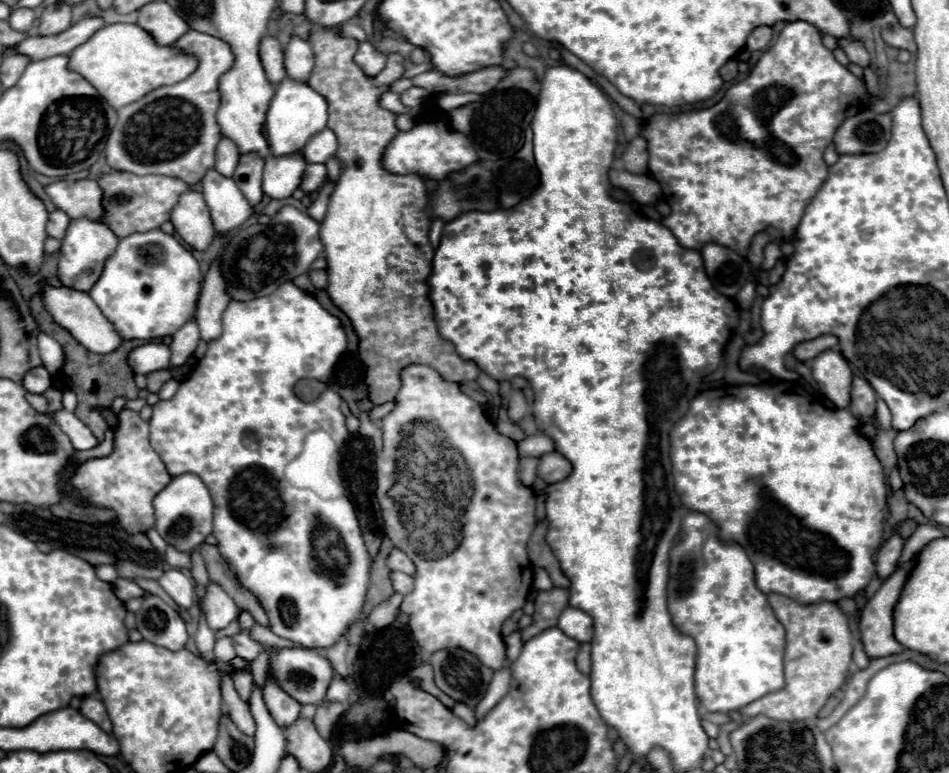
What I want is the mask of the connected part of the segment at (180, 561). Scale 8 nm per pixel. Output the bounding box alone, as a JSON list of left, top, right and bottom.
[166,547,190,569]

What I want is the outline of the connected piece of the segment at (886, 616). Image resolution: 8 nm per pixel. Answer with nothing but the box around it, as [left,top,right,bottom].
[858,563,912,659]

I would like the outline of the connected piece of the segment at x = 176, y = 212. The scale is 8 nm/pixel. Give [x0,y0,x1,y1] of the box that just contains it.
[172,191,214,251]

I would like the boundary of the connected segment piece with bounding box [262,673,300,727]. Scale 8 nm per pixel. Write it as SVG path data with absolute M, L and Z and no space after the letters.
M270 673L266 677L264 683L264 701L268 711L272 713L272 717L276 719L276 723L280 723L280 727L286 727L290 723L294 723L300 715L300 703L296 703L296 699L292 699L276 681L276 677Z

